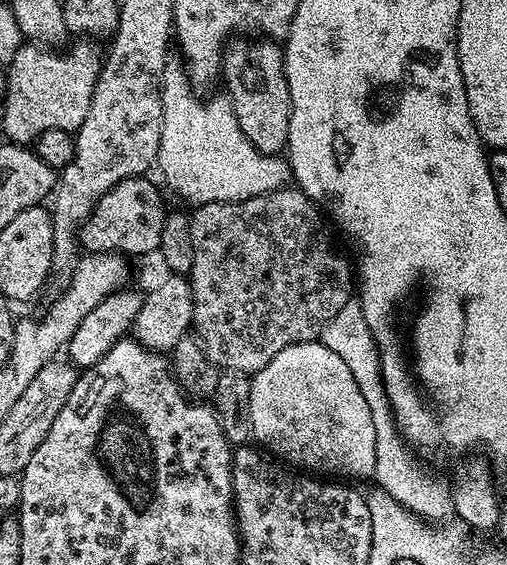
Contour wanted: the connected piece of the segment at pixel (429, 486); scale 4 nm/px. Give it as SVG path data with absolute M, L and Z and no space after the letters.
M351 299L329 318L323 328L321 342L345 366L349 366L349 374L353 374L361 395L369 405L369 414L373 414L373 430L377 434L377 462L375 463L374 483L384 492L388 492L402 508L408 508L416 516L427 522L443 522L448 515L452 515L451 488L443 485L431 476L423 476L419 469L420 461L416 453L405 443L399 435L399 427L395 425L395 415L391 412L391 404L385 394L383 375L379 365L379 351L373 342L373 334L365 323L365 314L361 310L358 299Z

